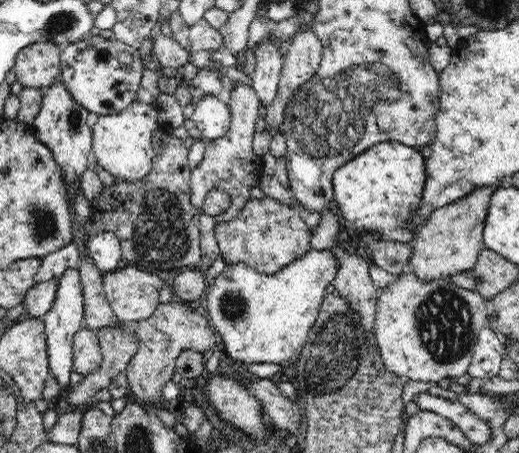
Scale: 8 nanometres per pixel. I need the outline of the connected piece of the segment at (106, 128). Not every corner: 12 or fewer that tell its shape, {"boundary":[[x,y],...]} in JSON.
{"boundary":[[157,102],[100,116],[92,165],[123,181],[152,171]]}

